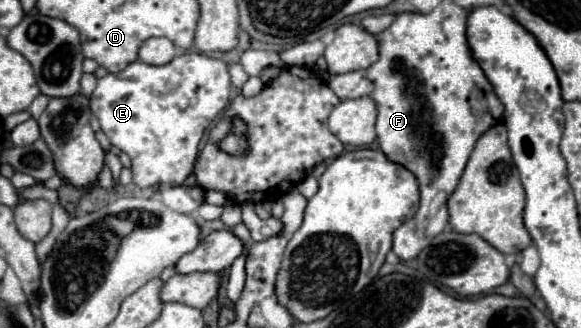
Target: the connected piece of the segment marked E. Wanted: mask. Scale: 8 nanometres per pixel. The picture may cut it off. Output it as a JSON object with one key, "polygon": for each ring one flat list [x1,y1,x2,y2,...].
{"polygon":[[185,53,161,67,133,61,123,71,109,73,99,79,91,95,91,111,99,119,103,133,111,139,111,145,119,147,131,157,133,183,137,183,139,187,151,187,159,183,181,185,193,171,197,147,207,125,229,103,229,87,229,67,221,59,213,59,203,53]]}

